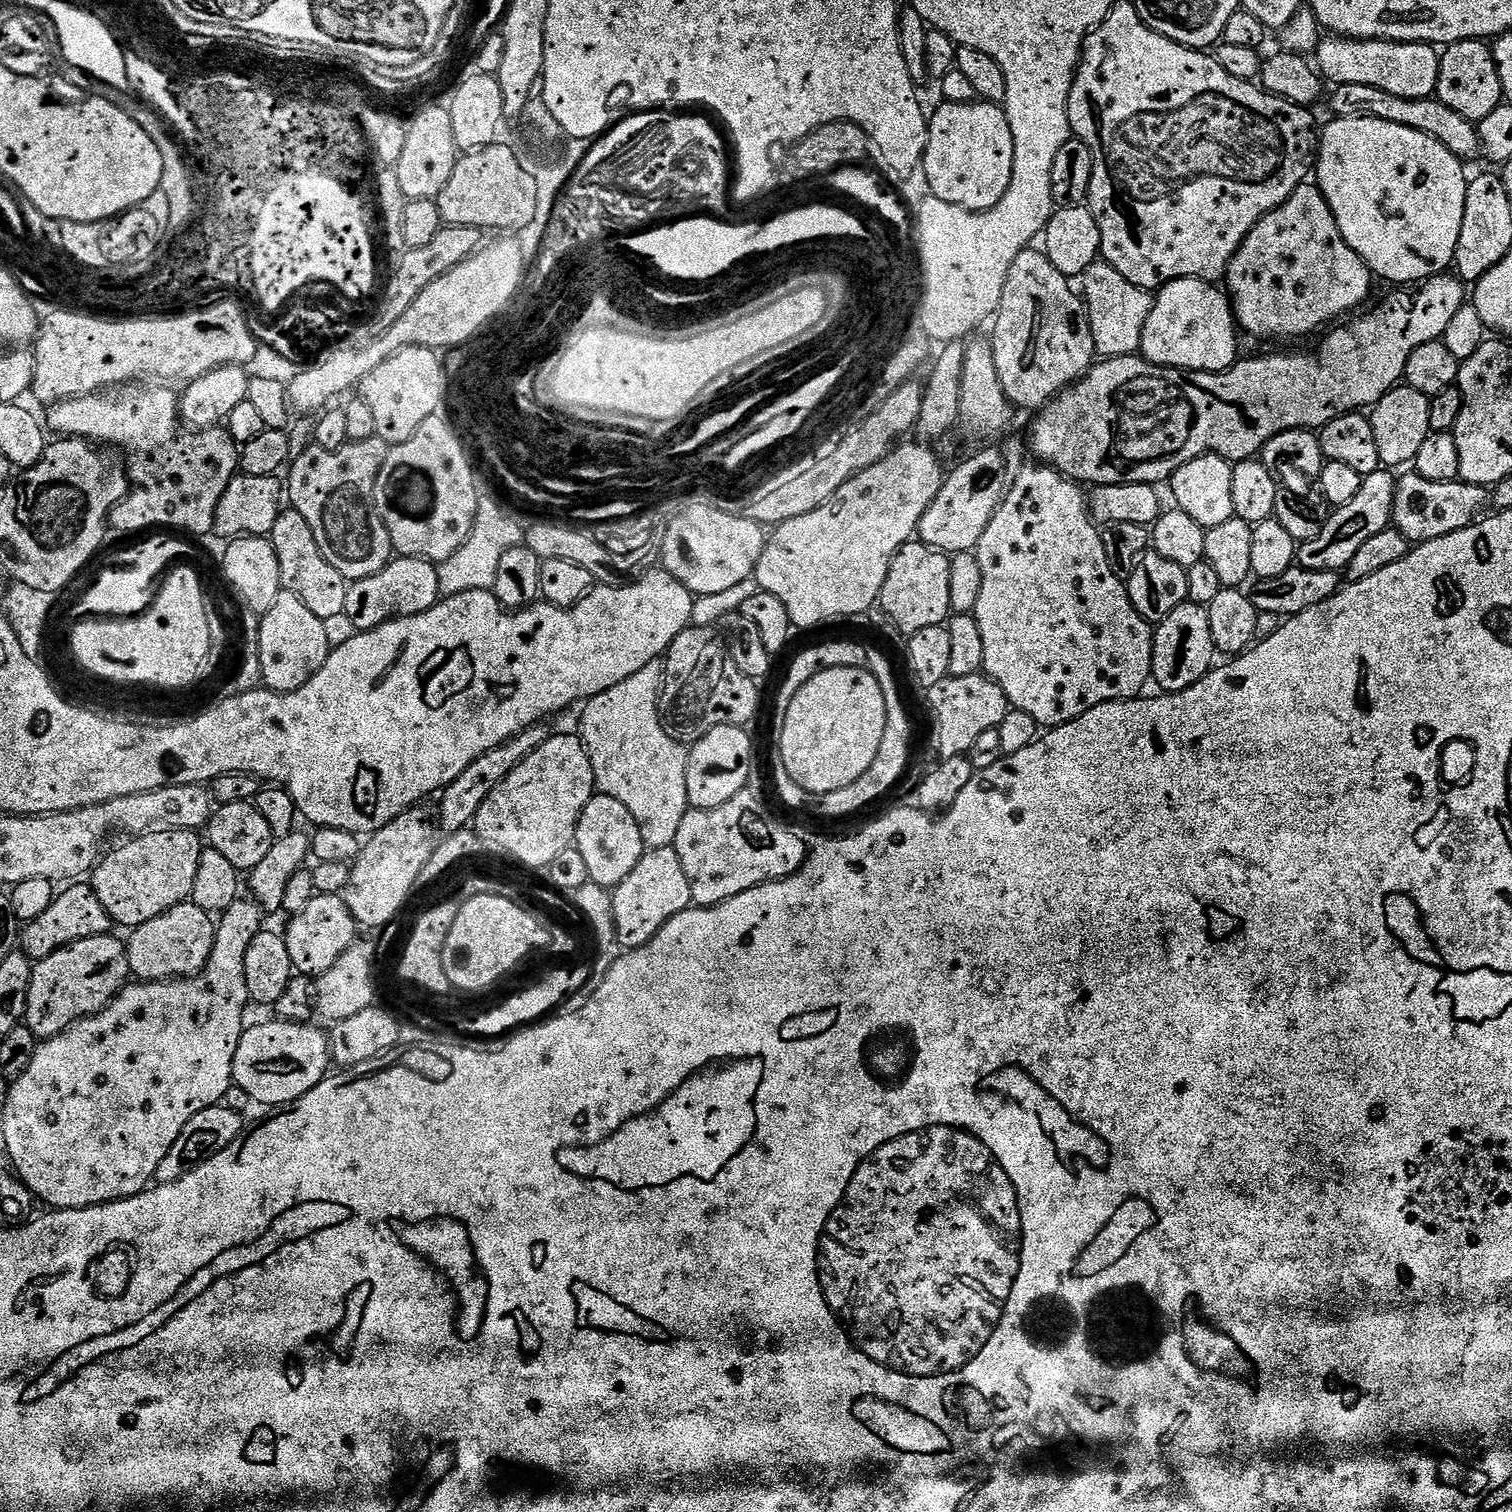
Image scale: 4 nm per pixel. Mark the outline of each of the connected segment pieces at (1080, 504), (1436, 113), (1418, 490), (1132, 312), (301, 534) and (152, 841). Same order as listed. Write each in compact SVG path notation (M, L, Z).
M1035 466L1024 468L1015 473L1010 487L1004 494L1004 501L999 510L990 518L990 526L986 526L986 534L975 548L978 566L982 566L982 591L978 594L978 606L974 613L978 622L978 630L982 634L983 675L989 676L998 686L1002 686L1002 694L1006 694L1012 708L1022 710L1022 714L1030 714L1041 729L1051 730L1086 714L1086 710L1094 710L1094 706L1102 706L1115 700L1130 700L1141 695L1140 692L1152 680L1152 637L1153 629L1149 621L1143 620L1138 610L1128 597L1128 585L1110 570L1110 562L1106 558L1106 546L1102 546L1102 532L1092 513L1088 510L1088 496L1085 489L1077 481L1064 476L1051 466Z
M1341 84L1332 96L1332 108L1337 117L1353 116L1354 118L1378 118L1382 122L1398 122L1398 126L1410 126L1410 130L1425 132L1432 136L1446 150L1450 150L1461 161L1468 162L1472 155L1481 151L1480 133L1477 125L1471 120L1464 120L1462 114L1454 114L1450 106L1435 98L1411 100L1398 98L1394 94L1386 94L1386 90L1378 90L1374 86L1358 86L1357 84Z
M1412 470L1409 476L1401 475L1397 479L1392 524L1413 545L1425 544L1434 538L1446 538L1446 534L1454 534L1476 523L1481 515L1480 507L1486 504L1489 496L1485 485L1465 484L1461 479L1430 482L1430 478L1422 478Z
M1097 262L1085 270L1082 277L1082 299L1088 310L1090 330L1094 334L1097 357L1134 356L1139 353L1142 332L1154 299L1153 293L1146 288L1134 286L1114 266Z
M294 510L281 511L278 522L274 522L270 539L274 554L278 554L281 589L302 598L302 603L323 620L344 614L349 581L338 570L334 570L334 566L326 562L322 550L318 550L318 542L314 539L314 530L310 530L310 522L306 522L306 518L302 518L302 514Z
M196 830L145 832L143 836L137 836L124 843L128 844L114 849L113 852L111 849L101 859L91 873L90 883L98 894L98 902L106 906L106 914L110 914L113 925L120 927L121 924L124 930L131 930L142 926L142 922L150 922L150 918L158 918L158 914L166 914L166 910L185 903L191 897L194 878L198 875L198 858L202 858L206 844L201 833Z

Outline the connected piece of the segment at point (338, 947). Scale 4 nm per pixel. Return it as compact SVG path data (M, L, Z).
M317 894L306 910L295 913L288 924L288 932L283 933L286 950L290 950L290 962L299 975L318 978L346 954L357 943L358 925L354 914L346 906L343 895Z

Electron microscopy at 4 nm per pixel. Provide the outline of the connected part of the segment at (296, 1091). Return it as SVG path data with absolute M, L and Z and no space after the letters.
M271 1018L265 1024L256 1024L245 1027L242 1038L238 1042L238 1054L234 1054L234 1070L232 1071L232 1078L236 1085L242 1090L246 1090L246 1094L250 1099L259 1104L276 1104L272 1106L283 1106L285 1104L293 1104L298 1098L302 1098L302 1094L306 1094L310 1090L314 1090L314 1086L318 1086L320 1081L330 1072L330 1036L327 1031L324 1032L320 1028L315 1028L315 1023L312 1022L297 1022L295 1020L282 1020L279 1018Z

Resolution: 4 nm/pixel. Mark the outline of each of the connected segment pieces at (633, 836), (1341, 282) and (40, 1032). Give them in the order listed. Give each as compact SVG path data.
M595 795L592 801L582 810L582 818L576 827L574 846L586 861L588 879L593 884L609 890L615 890L624 881L626 874L638 866L646 851L642 842L642 830L634 822L634 814L618 802L618 798Z
M1312 182L1300 184L1281 208L1275 208L1256 223L1252 233L1236 251L1226 273L1226 292L1231 299L1237 325L1260 340L1296 340L1334 323L1339 316L1367 302L1372 283L1372 272L1366 262L1350 250L1346 238L1342 238L1326 198Z
M109 934L94 938L82 938L78 942L65 948L59 948L54 954L33 963L28 1005L23 1023L35 1034L37 1041L43 1042L54 1038L87 1016L101 1012L124 989L129 980L128 949L121 937L119 940L116 934Z

